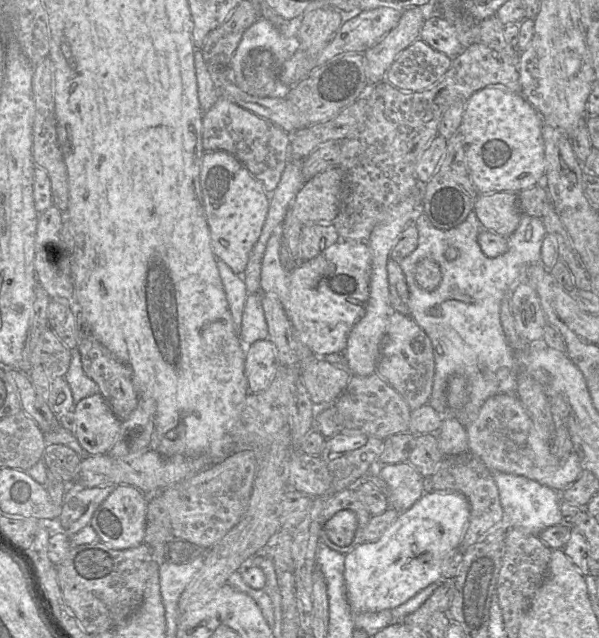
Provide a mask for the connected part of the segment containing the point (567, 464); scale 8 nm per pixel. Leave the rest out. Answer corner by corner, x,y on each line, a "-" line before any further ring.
500,393
488,398
476,419
464,426
468,450
479,457
491,472
524,476
562,492
583,471
576,452
571,452
565,459
558,459
551,453
550,442
540,437
516,393

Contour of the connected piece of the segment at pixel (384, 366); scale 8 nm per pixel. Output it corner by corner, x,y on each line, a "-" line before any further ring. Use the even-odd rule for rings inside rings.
394,312
383,337
376,373
393,387
411,410
428,403
433,386
435,361
431,340
409,315

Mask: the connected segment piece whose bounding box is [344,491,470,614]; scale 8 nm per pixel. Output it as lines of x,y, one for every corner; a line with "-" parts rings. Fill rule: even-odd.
433,491
422,497
408,510
399,513
395,521
377,540
363,542
345,554
344,580
346,595
354,614
396,608
432,583
440,580
446,557
460,546
470,517
470,506
464,495
454,491

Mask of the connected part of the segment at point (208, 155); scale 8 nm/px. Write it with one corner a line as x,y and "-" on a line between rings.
225,151
205,152
200,169
200,188
212,251
235,274
243,275
265,223
270,194
235,156

